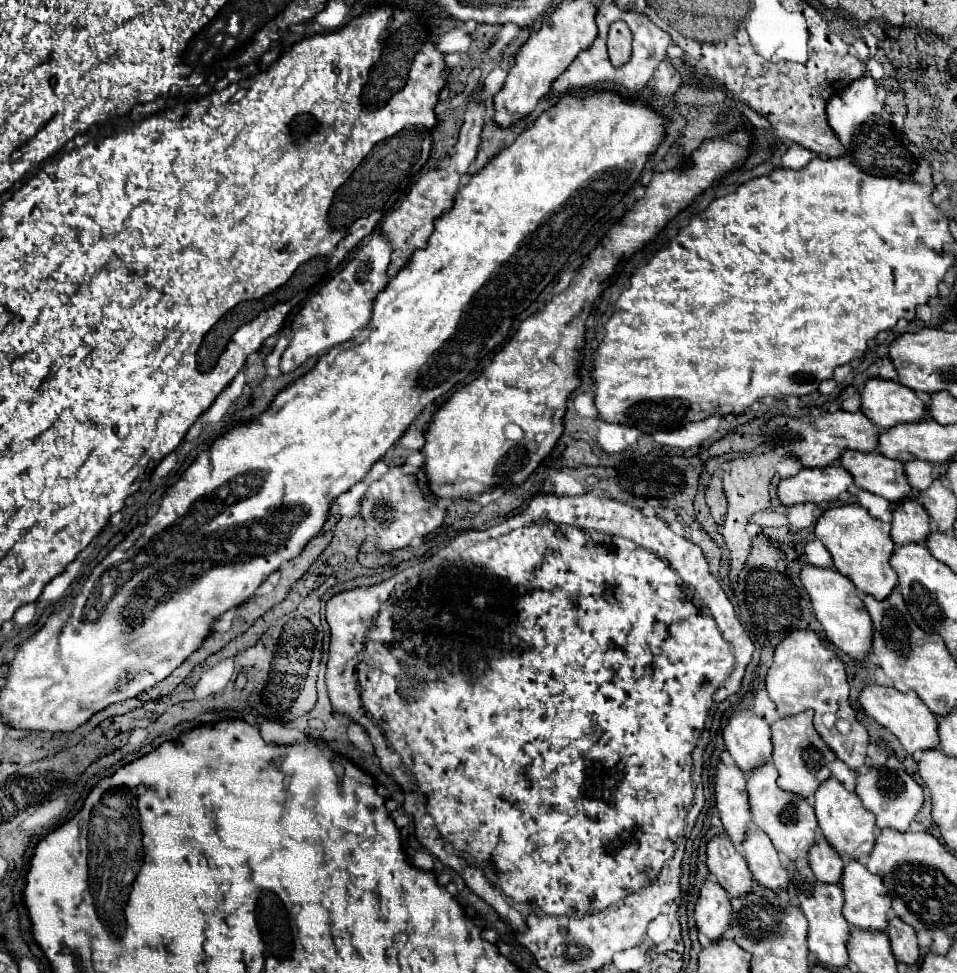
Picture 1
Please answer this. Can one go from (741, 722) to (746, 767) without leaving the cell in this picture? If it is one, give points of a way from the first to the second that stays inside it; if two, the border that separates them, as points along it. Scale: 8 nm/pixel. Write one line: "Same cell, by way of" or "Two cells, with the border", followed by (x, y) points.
Same cell, by way of (744, 742), (751, 754)

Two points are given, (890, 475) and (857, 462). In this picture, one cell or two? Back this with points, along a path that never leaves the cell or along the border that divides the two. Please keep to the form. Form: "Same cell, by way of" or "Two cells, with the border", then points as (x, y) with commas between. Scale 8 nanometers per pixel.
Same cell, by way of (873, 472)

